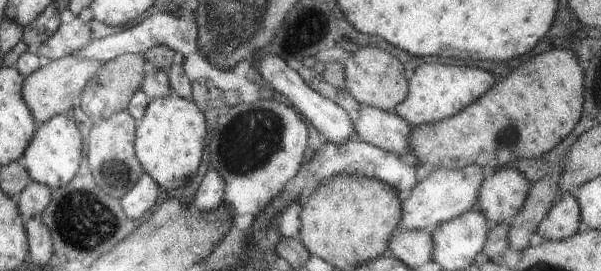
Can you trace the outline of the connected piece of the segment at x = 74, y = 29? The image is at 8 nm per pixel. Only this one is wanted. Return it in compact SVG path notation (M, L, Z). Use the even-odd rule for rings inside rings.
M75 17L69 23L61 23L58 29L39 45L36 55L43 61L49 61L74 54L90 42L88 25Z

